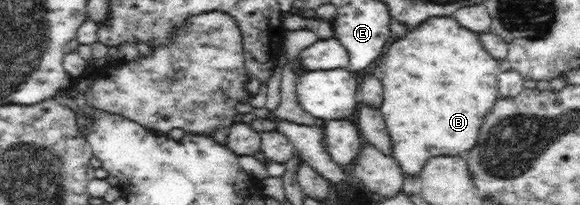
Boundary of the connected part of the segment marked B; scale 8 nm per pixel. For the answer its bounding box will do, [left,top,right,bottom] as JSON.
[380,16,501,176]

